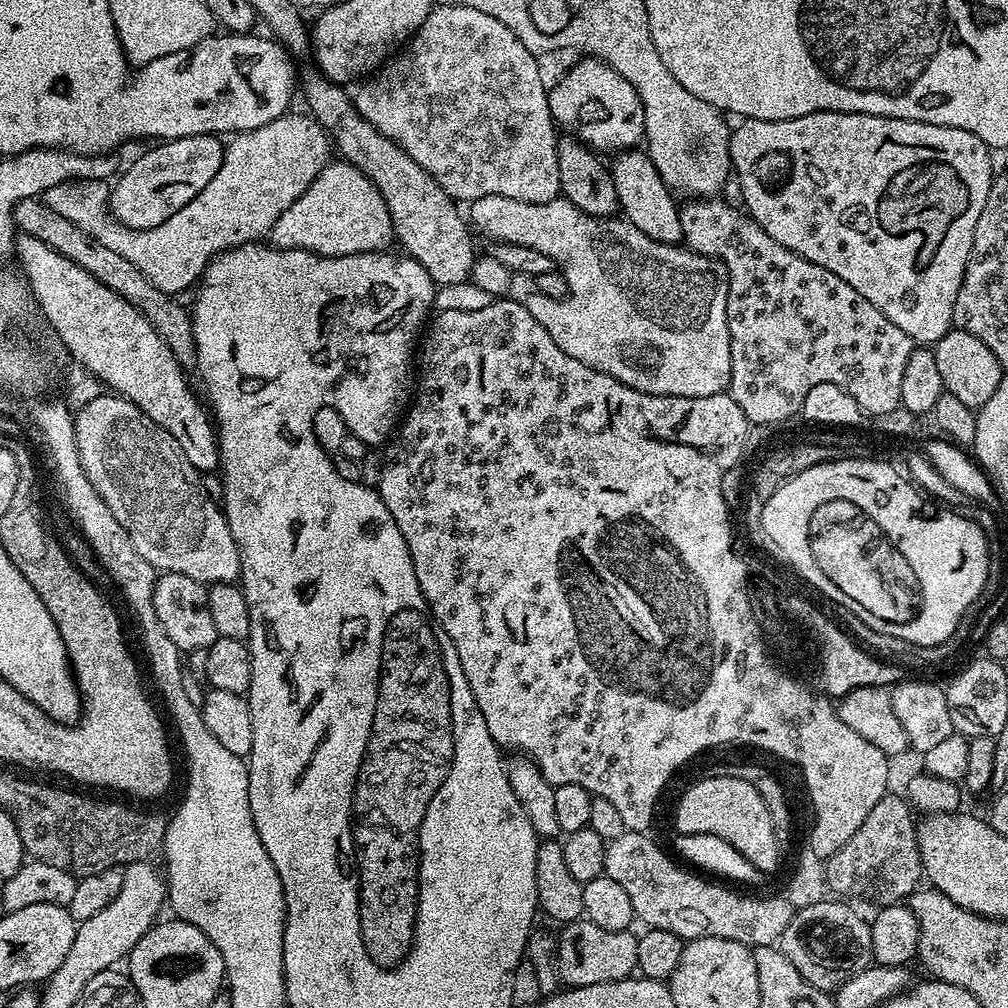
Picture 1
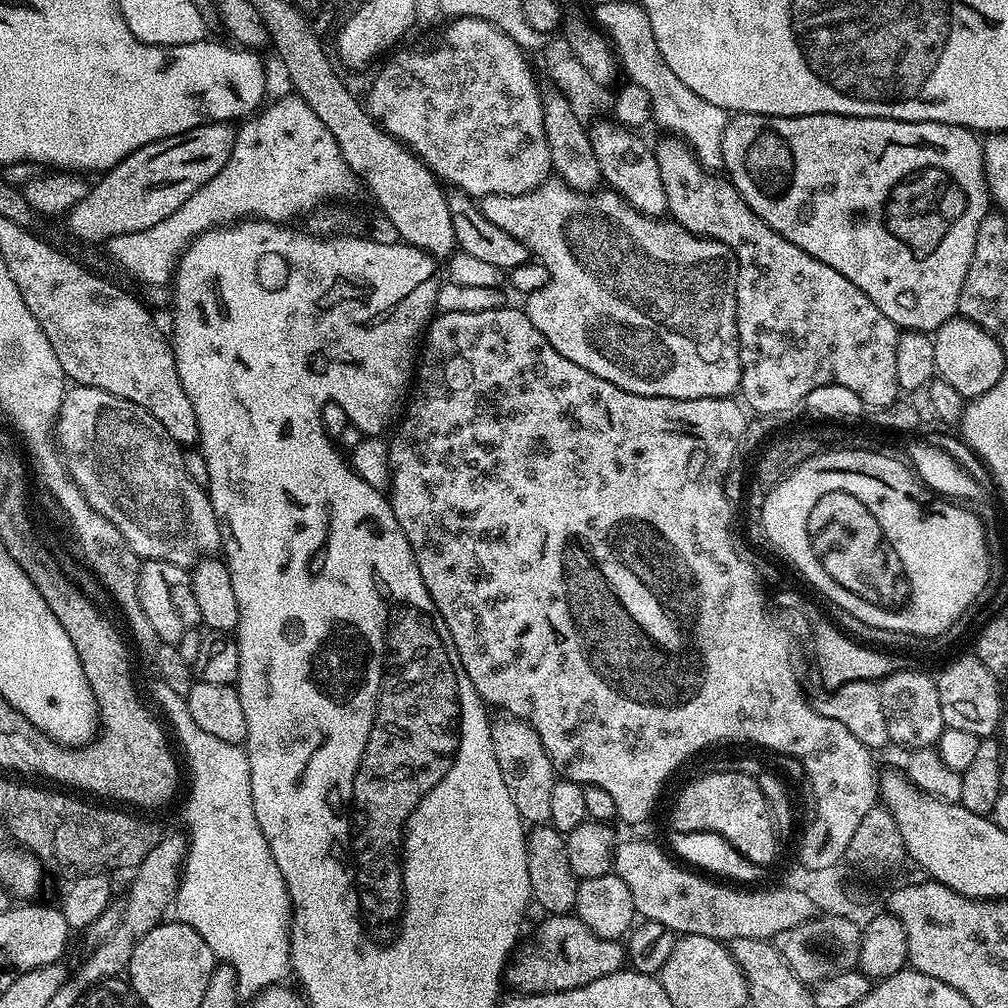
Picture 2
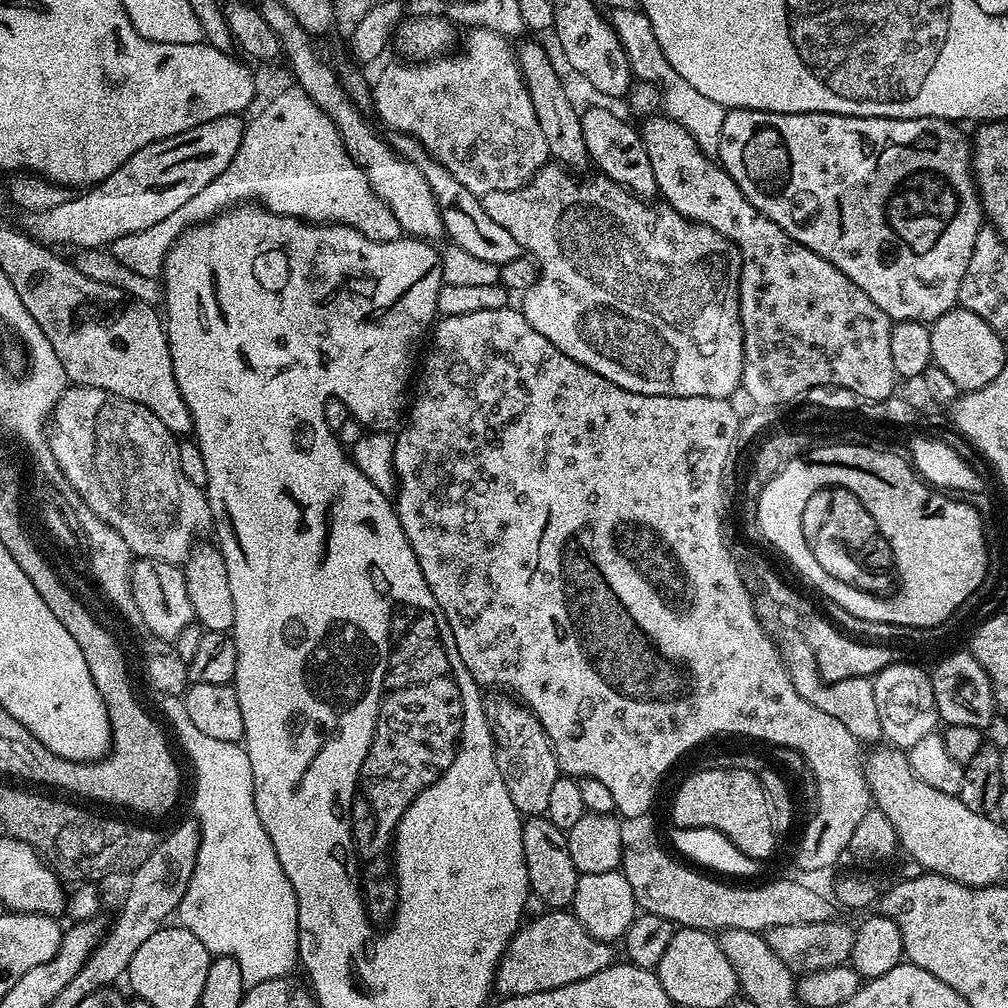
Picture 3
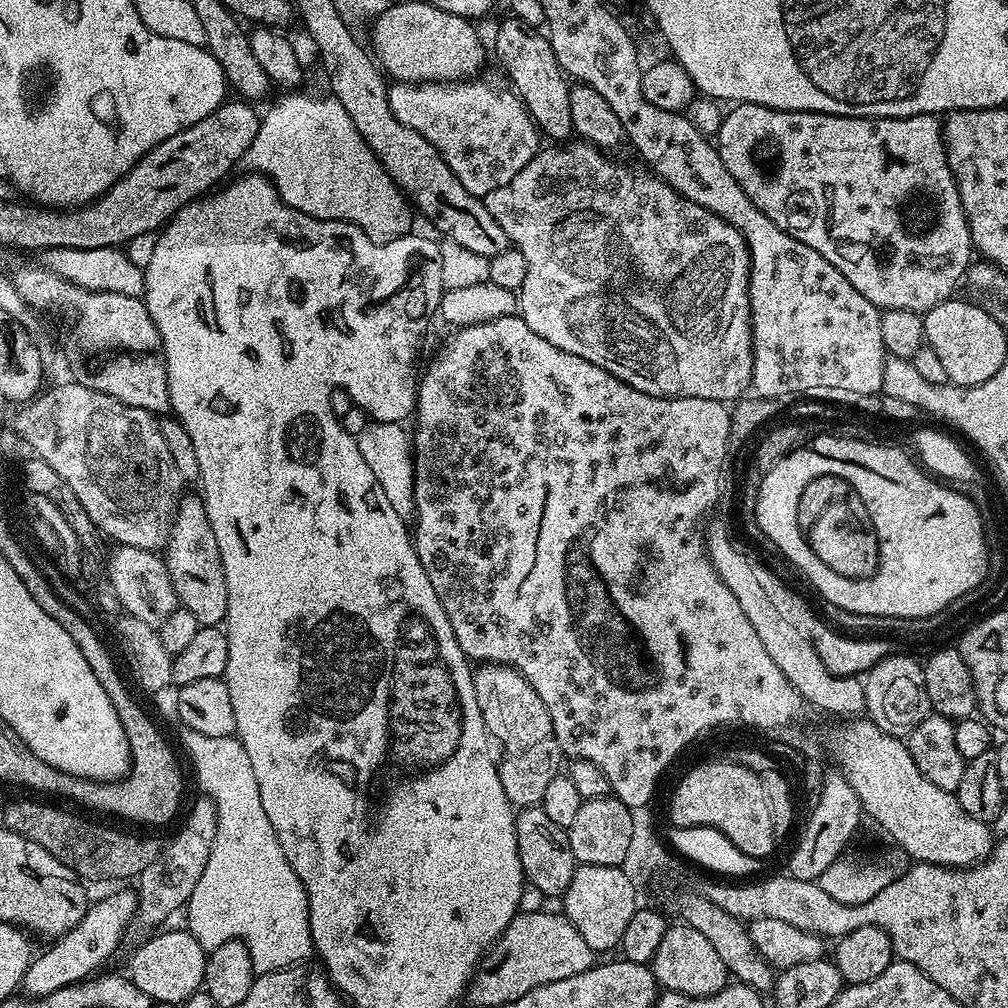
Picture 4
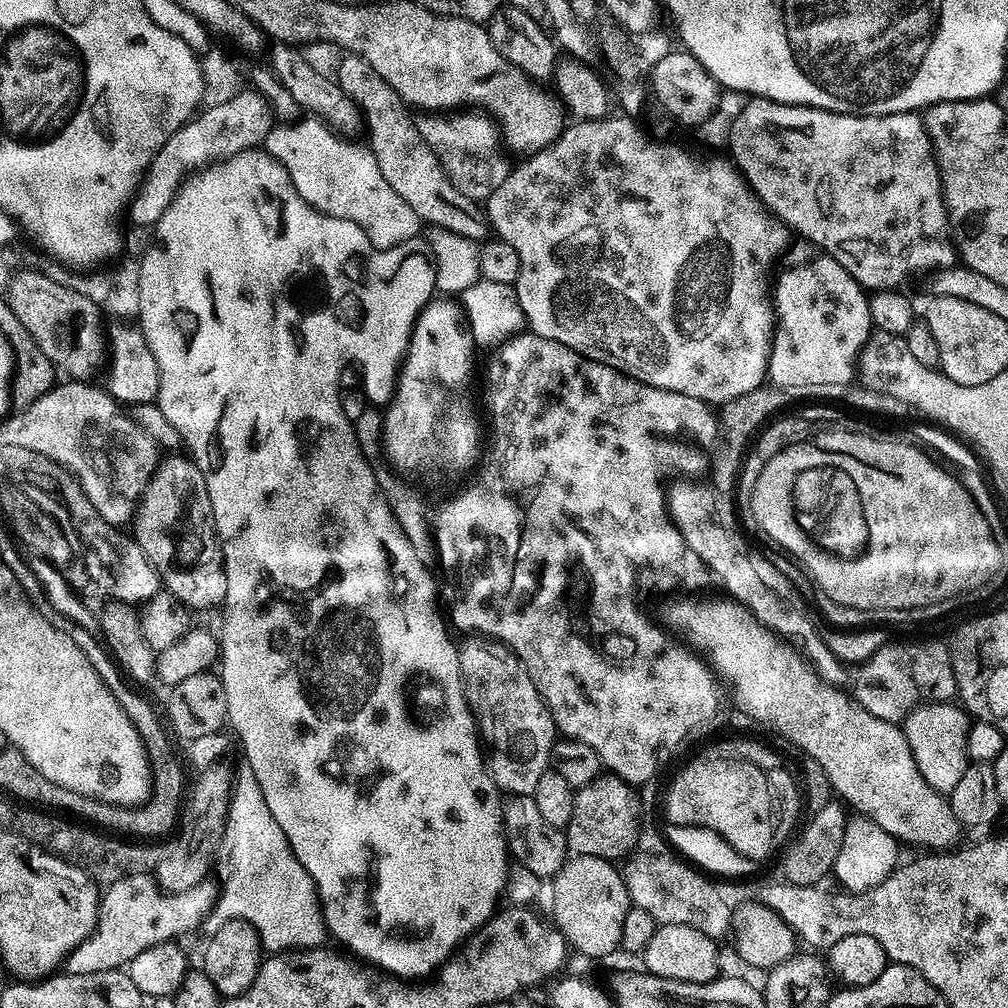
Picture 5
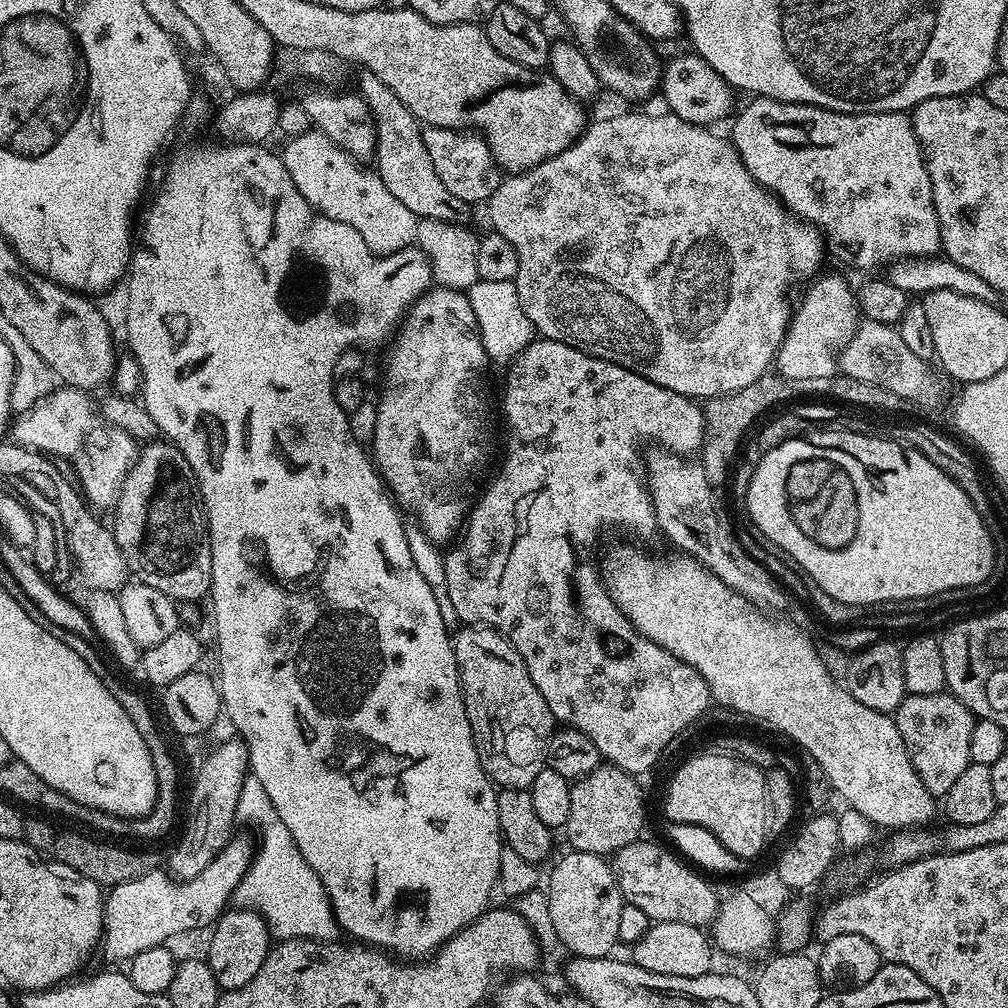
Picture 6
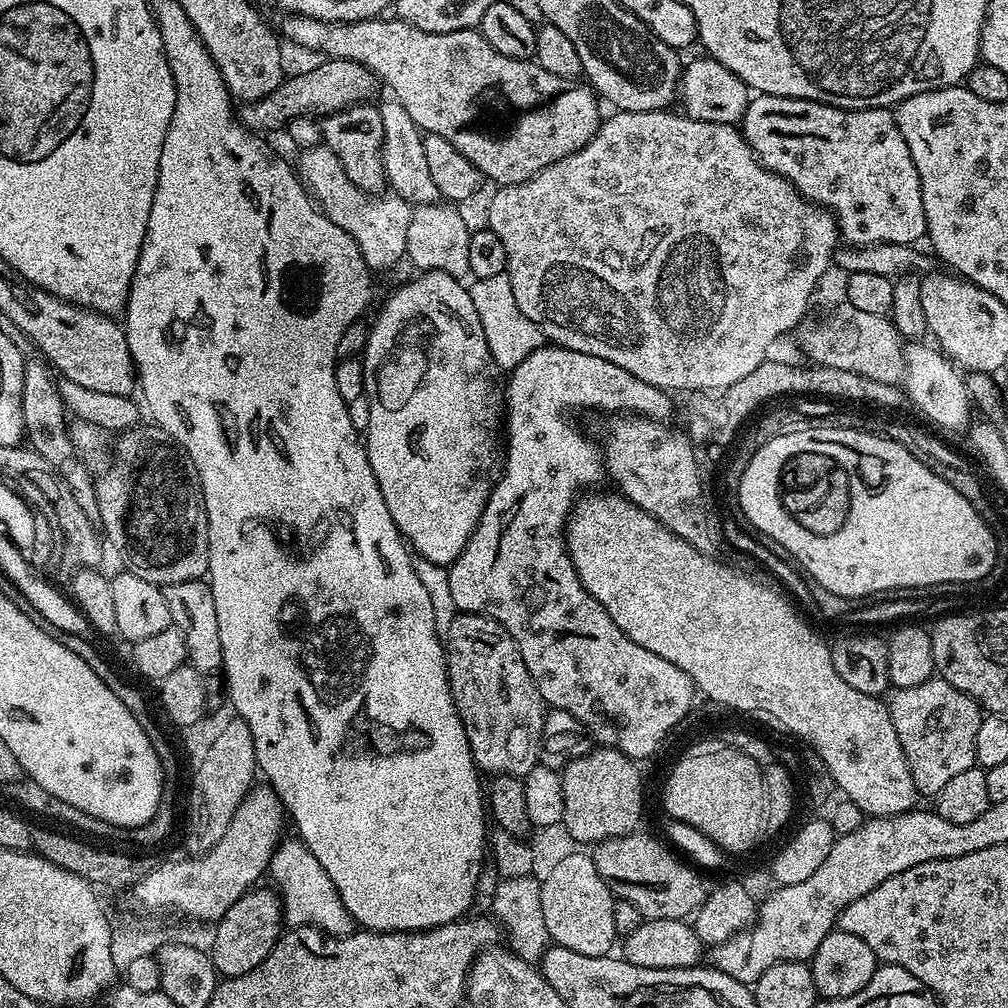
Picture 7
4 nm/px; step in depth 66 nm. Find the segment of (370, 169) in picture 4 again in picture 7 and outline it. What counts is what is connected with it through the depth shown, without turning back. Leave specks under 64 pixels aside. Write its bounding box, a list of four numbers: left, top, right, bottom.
[298,142,413,268]

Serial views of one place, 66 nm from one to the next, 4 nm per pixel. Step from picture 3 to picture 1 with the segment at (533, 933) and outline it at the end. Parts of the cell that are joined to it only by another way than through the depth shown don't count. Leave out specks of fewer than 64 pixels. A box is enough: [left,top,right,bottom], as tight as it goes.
[556,918,638,988]

